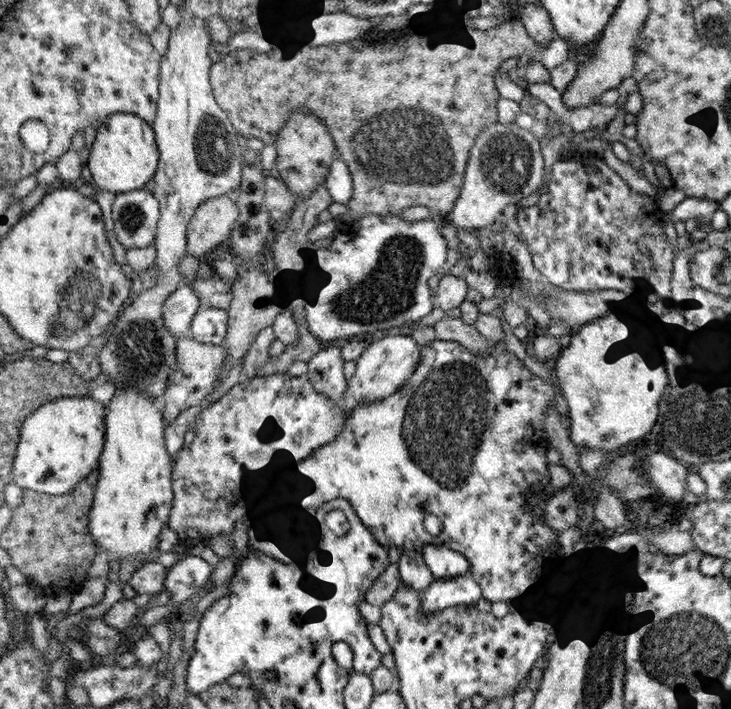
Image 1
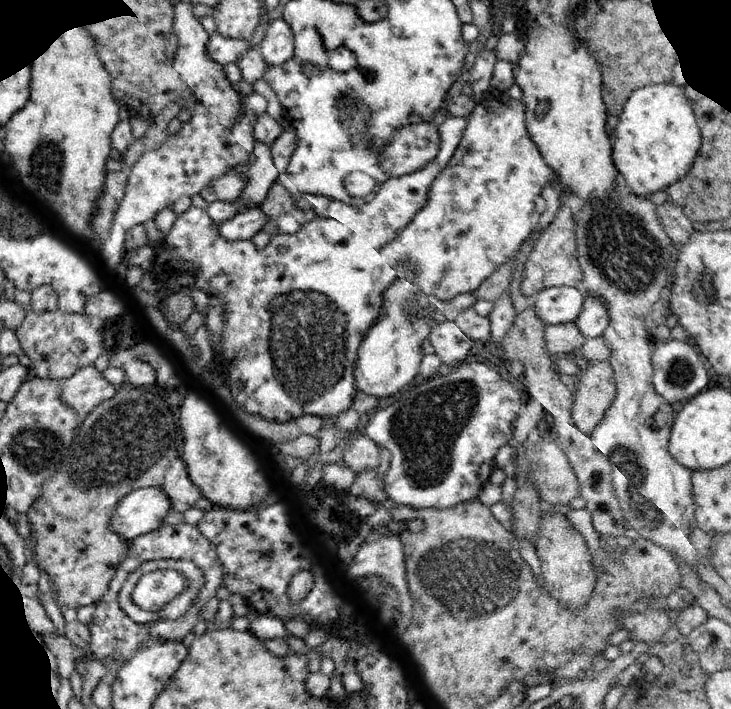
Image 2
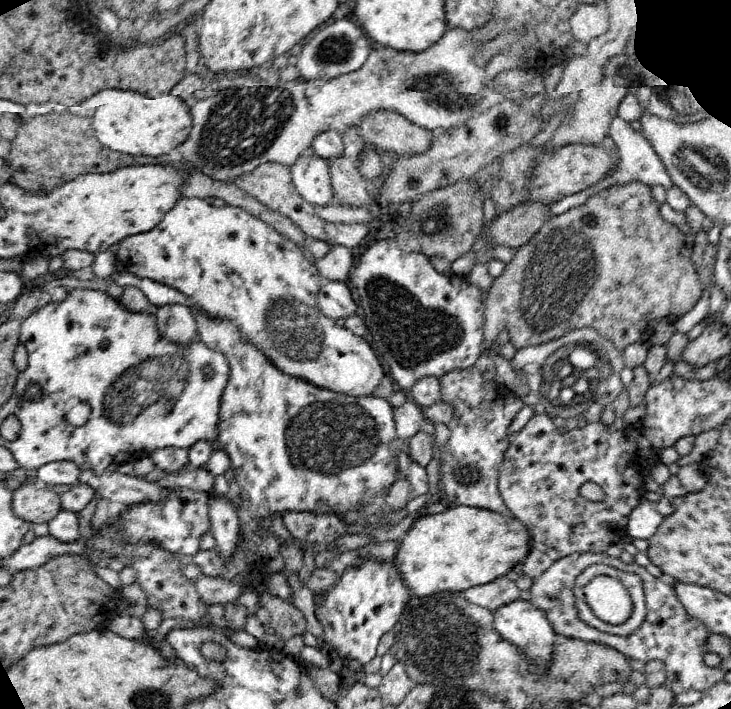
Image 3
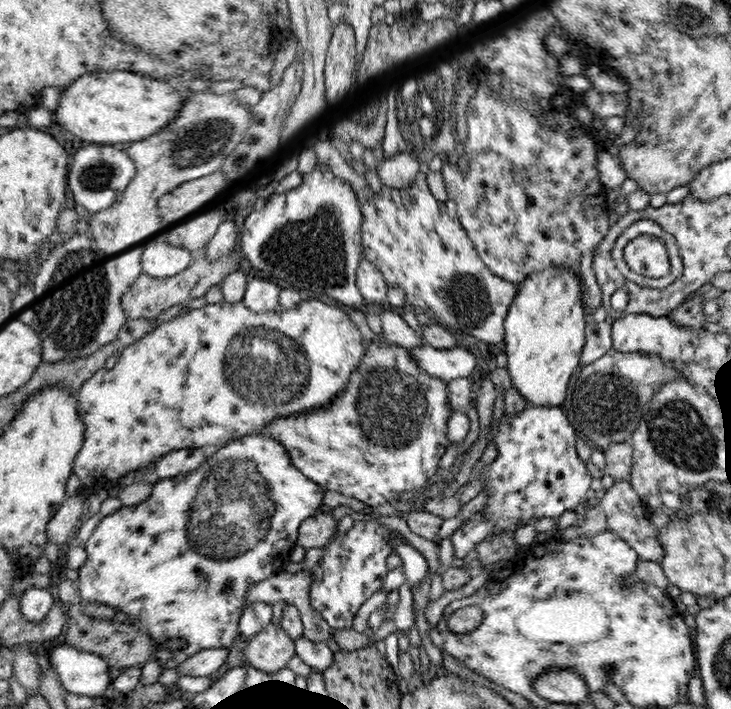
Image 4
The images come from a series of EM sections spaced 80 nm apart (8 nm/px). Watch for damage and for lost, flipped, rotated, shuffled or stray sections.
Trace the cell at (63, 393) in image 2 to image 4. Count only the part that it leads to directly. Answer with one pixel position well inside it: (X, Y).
(619, 464)

